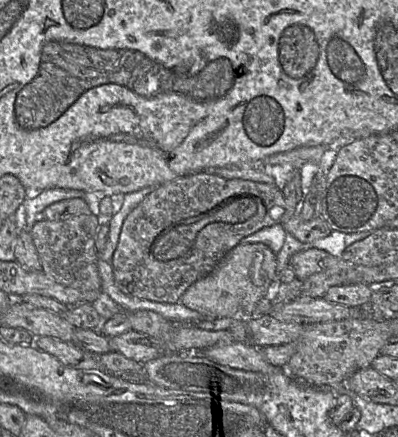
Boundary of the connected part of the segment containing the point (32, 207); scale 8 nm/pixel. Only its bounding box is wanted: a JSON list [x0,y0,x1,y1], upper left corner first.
[22,189,86,232]

